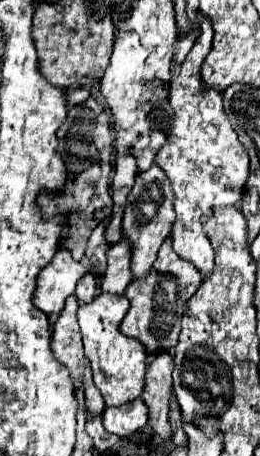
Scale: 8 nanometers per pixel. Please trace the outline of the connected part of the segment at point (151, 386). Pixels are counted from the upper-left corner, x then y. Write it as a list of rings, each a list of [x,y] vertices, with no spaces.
[[[158,352],[148,366],[146,386],[142,392],[142,400],[150,408],[148,424],[164,440],[168,440],[172,436],[170,420],[168,420],[168,402],[172,396],[172,370],[174,370],[172,354]]]

